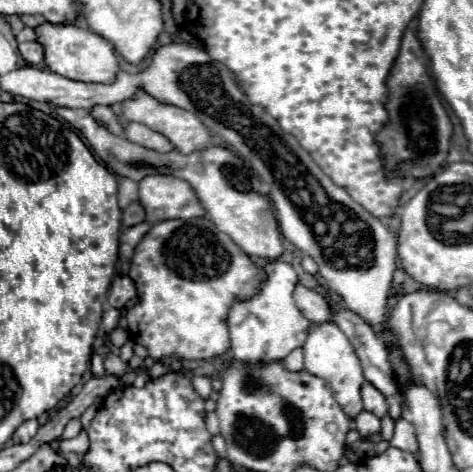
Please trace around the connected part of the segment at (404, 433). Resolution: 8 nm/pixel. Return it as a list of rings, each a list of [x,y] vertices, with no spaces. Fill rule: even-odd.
[[[396,422],[394,428],[394,438],[390,440],[390,446],[396,446],[400,450],[408,450],[408,452],[416,452],[418,444],[416,444],[416,434],[410,422]]]

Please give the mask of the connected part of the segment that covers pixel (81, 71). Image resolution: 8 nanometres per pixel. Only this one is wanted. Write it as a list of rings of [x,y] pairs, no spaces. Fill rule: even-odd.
[[[48,22],[38,26],[36,32],[38,32],[38,42],[44,44],[46,64],[52,72],[80,82],[100,82],[100,84],[114,82],[120,70],[118,58],[112,44],[104,40],[100,34],[78,28],[76,24],[48,24]]]

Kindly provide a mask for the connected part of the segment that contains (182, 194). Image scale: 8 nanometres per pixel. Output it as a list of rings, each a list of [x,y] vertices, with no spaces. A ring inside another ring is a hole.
[[[152,174],[140,182],[140,202],[146,210],[146,220],[156,224],[170,218],[200,218],[206,214],[196,192],[186,180]]]

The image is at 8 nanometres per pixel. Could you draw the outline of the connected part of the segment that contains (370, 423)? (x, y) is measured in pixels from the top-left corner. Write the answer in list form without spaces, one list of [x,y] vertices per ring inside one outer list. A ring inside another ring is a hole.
[[[362,410],[354,422],[356,422],[356,430],[360,432],[362,438],[374,438],[382,426],[380,418],[372,416],[372,412],[368,412],[368,410]]]

